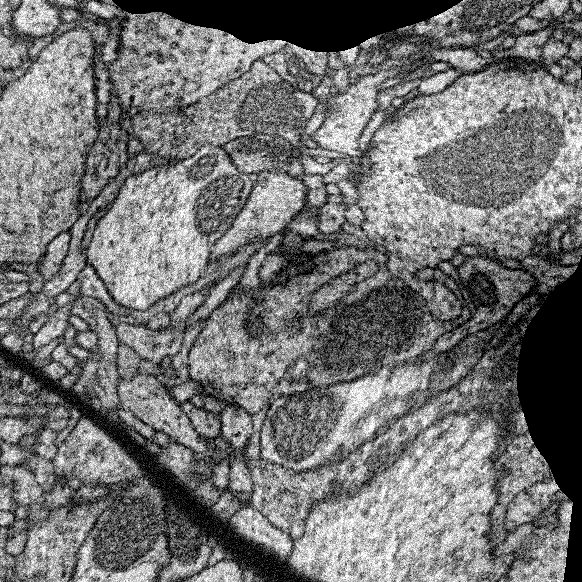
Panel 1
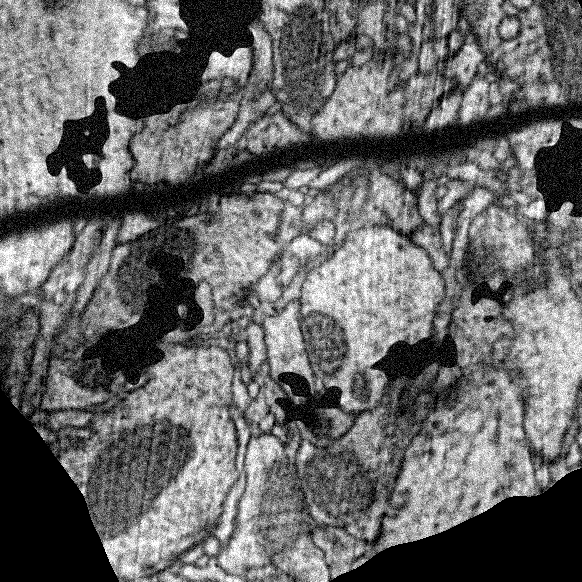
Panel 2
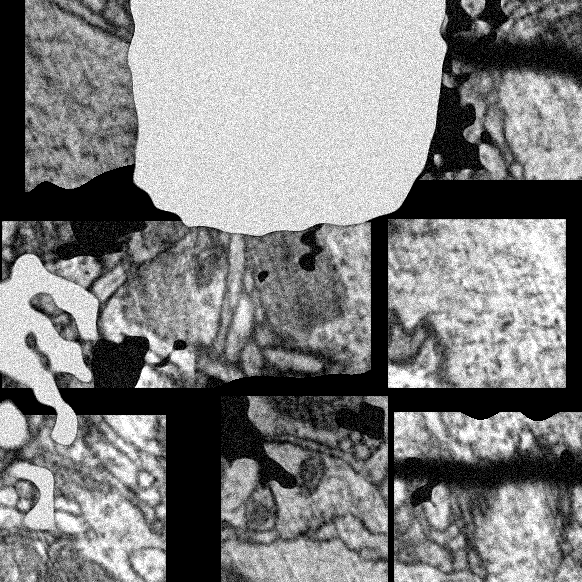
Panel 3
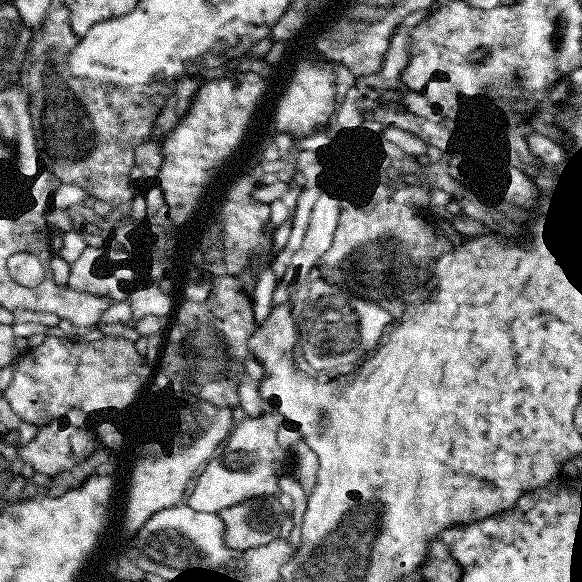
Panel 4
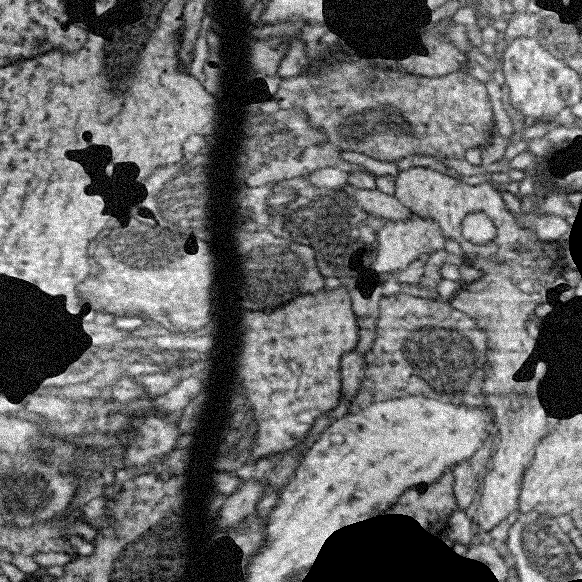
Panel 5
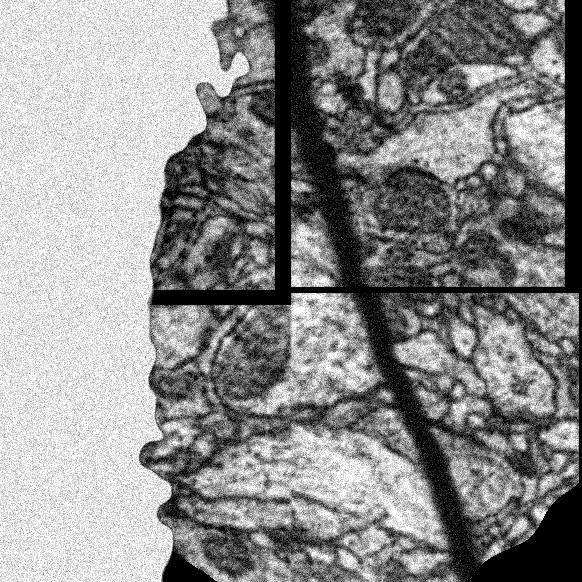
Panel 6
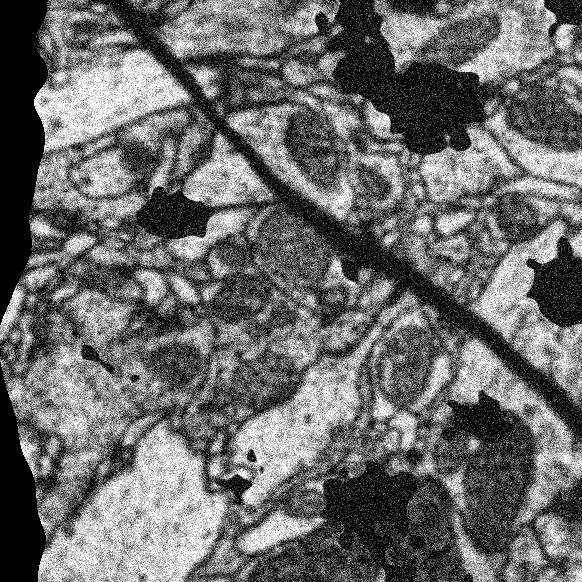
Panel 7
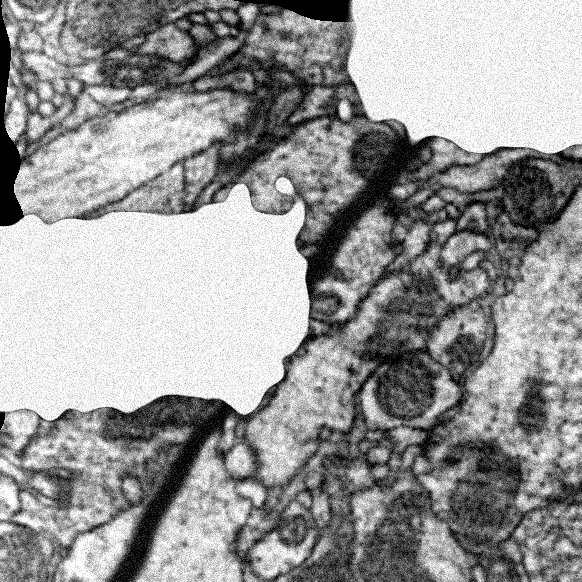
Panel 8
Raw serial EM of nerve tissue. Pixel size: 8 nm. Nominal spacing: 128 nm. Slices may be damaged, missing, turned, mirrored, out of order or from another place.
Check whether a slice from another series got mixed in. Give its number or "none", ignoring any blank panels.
none

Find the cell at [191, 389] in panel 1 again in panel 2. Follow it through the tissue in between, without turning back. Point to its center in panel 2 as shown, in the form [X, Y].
[296, 179]

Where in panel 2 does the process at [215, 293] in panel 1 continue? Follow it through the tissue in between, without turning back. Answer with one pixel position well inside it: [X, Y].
[268, 288]

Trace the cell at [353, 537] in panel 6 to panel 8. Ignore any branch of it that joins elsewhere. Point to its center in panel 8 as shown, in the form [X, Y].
[177, 46]

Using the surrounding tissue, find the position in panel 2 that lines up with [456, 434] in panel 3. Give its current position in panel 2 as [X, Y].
[508, 0]

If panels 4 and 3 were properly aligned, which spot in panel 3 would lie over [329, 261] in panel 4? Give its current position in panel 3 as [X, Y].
[73, 551]

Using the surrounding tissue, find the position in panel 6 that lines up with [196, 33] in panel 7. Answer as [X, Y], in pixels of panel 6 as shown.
[269, 498]

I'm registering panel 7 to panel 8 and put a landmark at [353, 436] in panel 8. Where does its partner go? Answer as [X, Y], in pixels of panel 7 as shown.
[358, 426]

